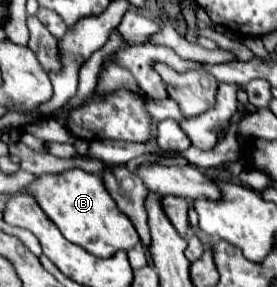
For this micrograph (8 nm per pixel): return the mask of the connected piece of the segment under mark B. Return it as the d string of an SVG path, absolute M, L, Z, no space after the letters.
M79 168L65 170L61 174L43 174L19 194L31 194L49 220L61 230L61 234L93 256L111 258L115 252L131 250L139 242L137 230L133 228L131 220L117 208L99 174L89 174Z

